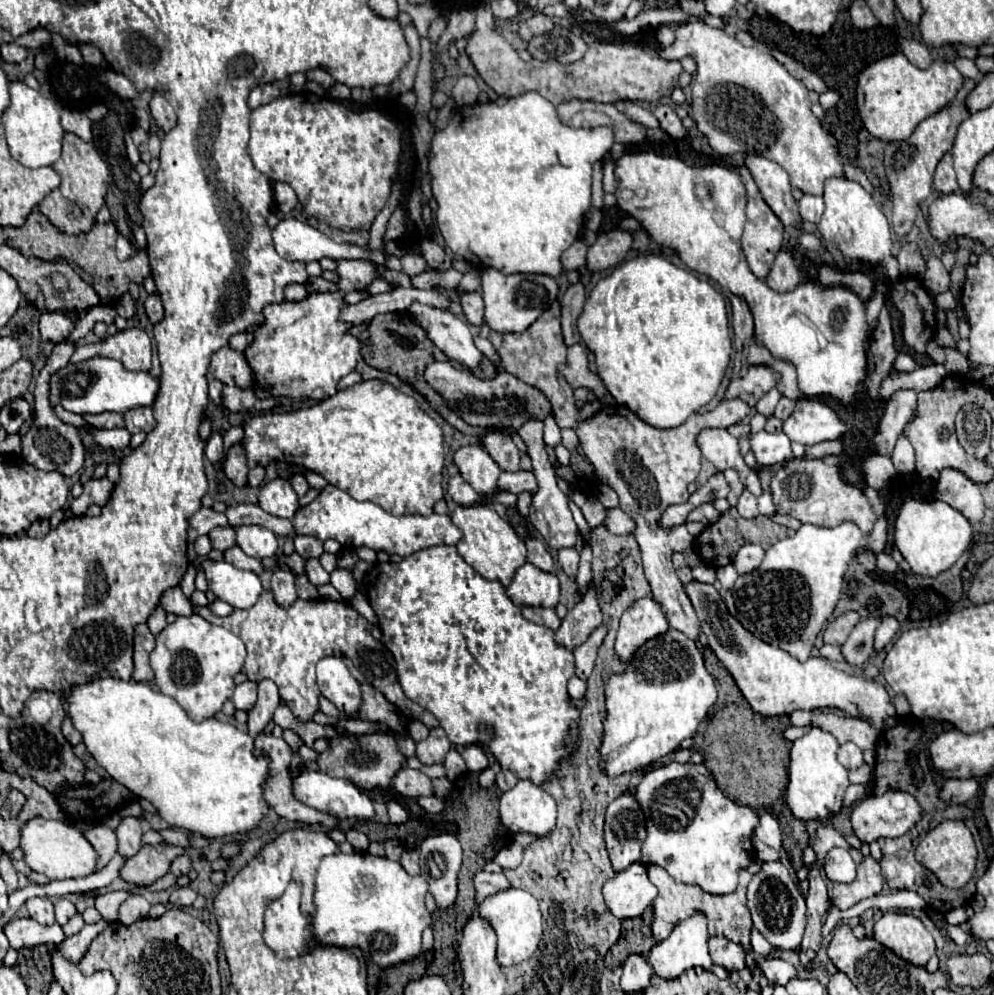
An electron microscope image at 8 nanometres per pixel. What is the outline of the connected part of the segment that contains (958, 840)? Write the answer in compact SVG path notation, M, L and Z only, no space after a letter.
M945 820L937 828L927 832L927 836L919 842L919 846L915 850L915 858L923 868L927 868L931 874L935 874L937 880L945 888L963 888L975 872L977 850L975 850L973 836L963 822Z

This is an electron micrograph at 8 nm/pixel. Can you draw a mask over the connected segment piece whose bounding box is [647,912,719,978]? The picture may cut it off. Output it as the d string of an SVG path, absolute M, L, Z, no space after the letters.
M695 912L691 918L681 920L673 928L673 932L669 934L669 938L665 938L655 948L651 948L647 960L653 966L655 974L659 974L661 978L677 978L687 968L697 968L697 966L701 966L701 968L711 970L711 972L717 974L719 966L713 964L711 954L709 954L709 930L707 930L707 918L705 918L705 914Z

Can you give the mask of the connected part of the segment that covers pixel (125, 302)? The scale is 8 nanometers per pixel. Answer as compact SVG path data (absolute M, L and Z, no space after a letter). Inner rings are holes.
M127 292L119 299L115 309L119 316L125 319L130 319L134 315L135 301L132 299L131 295Z

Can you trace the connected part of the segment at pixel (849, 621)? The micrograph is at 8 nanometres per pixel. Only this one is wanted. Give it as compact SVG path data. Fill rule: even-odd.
M845 612L845 614L841 614L839 618L835 618L835 620L827 626L827 630L825 630L825 634L823 634L825 644L843 646L843 644L845 644L845 638L849 638L849 634L851 634L853 626L857 626L857 622L859 622L859 614L857 614L857 612Z

